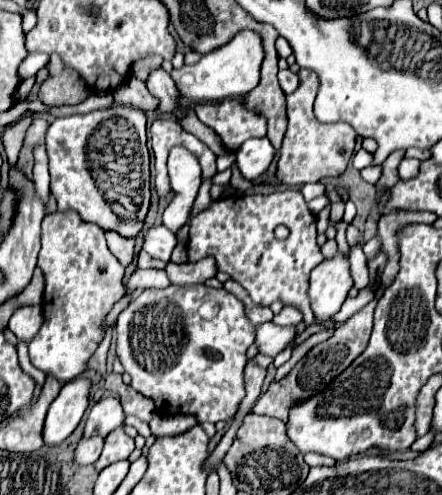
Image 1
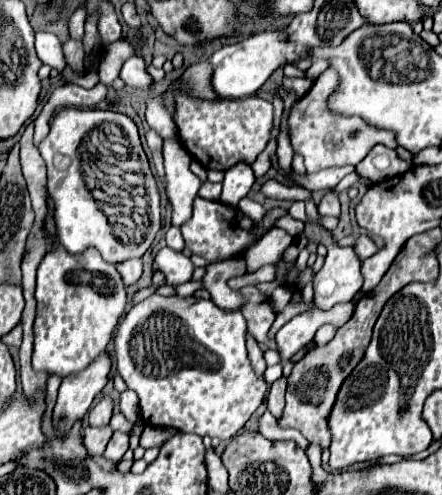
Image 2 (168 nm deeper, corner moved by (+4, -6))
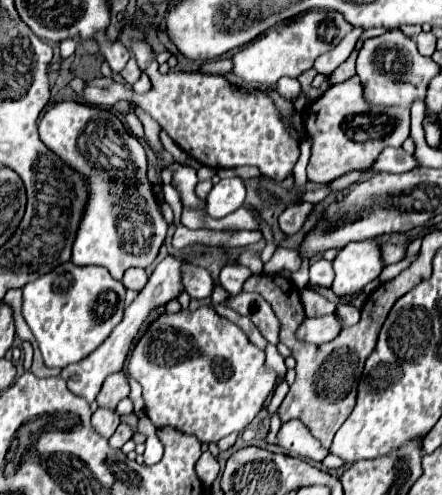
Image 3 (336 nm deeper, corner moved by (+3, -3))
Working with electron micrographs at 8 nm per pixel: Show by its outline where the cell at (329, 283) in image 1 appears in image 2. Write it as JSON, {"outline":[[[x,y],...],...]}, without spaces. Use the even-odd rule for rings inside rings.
{"outline":[[[310,197],[305,201],[306,213],[311,216],[311,224],[305,226],[305,236],[309,240],[319,240],[321,244],[327,246],[327,258],[325,258],[325,264],[323,268],[317,272],[315,280],[313,280],[313,288],[315,288],[315,304],[321,308],[321,310],[331,310],[335,304],[339,302],[351,302],[353,296],[361,290],[363,286],[363,274],[361,274],[361,260],[357,256],[357,252],[353,248],[339,248],[335,244],[335,240],[331,238],[331,234],[327,230],[323,230],[321,226],[317,226],[317,206],[313,204],[313,199]]]}

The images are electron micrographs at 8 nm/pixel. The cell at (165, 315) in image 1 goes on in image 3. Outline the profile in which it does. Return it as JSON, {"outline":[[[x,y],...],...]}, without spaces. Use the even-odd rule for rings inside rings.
{"outline":[[[202,305],[196,311],[164,311],[160,317],[156,317],[142,331],[140,339],[128,355],[128,375],[142,385],[146,415],[158,429],[174,427],[184,433],[192,433],[206,443],[218,443],[230,433],[244,431],[244,427],[260,413],[276,383],[276,375],[264,367],[264,351],[254,347],[244,331],[218,315],[212,305]]]}

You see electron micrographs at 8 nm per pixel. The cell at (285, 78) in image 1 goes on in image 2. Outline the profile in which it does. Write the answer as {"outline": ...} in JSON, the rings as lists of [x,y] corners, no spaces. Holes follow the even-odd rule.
{"outline":[[[283,78],[283,82],[281,82],[285,88],[291,88],[291,90],[295,90],[297,92],[297,96],[301,98],[301,96],[305,96],[309,90],[311,90],[311,84],[313,84],[313,80],[309,80],[309,78]]]}

